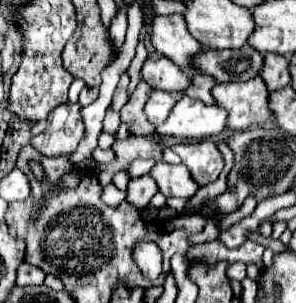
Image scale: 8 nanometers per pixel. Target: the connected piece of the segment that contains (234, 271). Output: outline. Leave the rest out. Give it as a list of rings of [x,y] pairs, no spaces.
[[[241,262],[229,264],[226,276],[229,280],[242,281],[246,277],[247,265]]]

